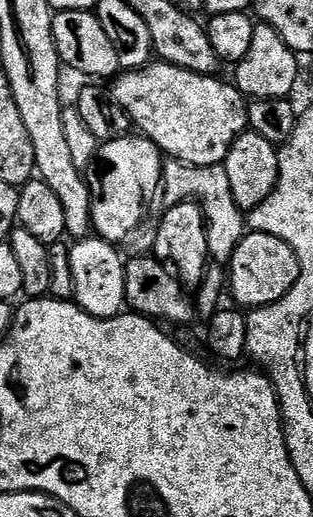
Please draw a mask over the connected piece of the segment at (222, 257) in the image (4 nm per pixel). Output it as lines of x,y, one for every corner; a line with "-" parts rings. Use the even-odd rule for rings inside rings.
170,158
164,162
162,186
166,208
190,199
203,208
203,216
207,218
207,249
210,258
215,261
230,261
245,234
245,212
237,205
237,201
233,201
233,189
229,189
226,166
195,167

